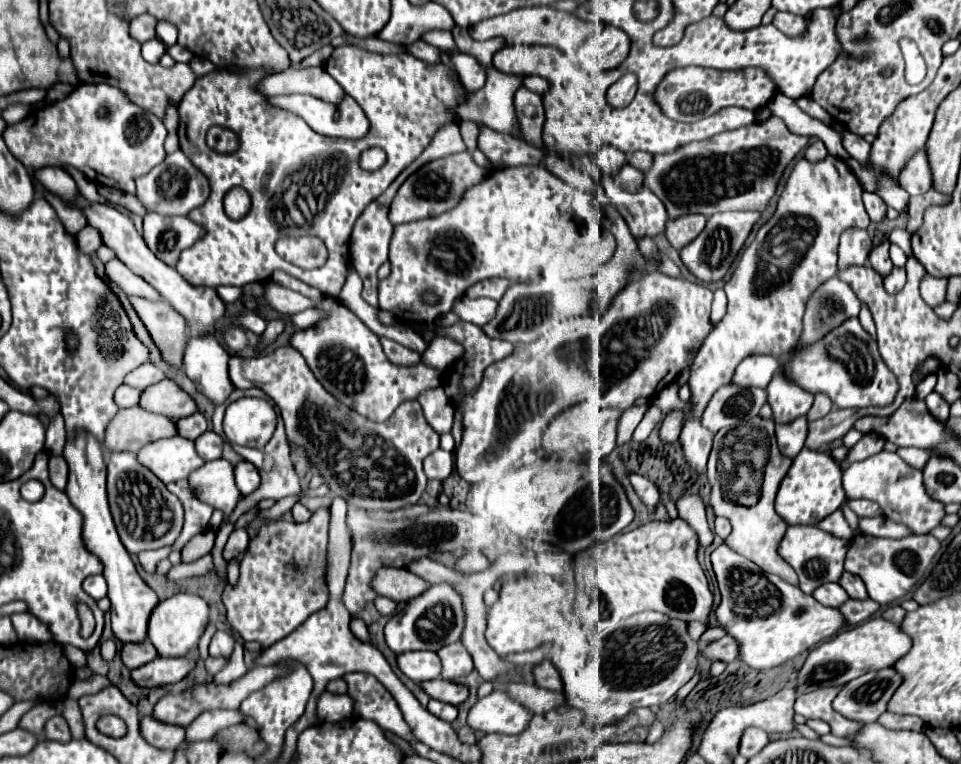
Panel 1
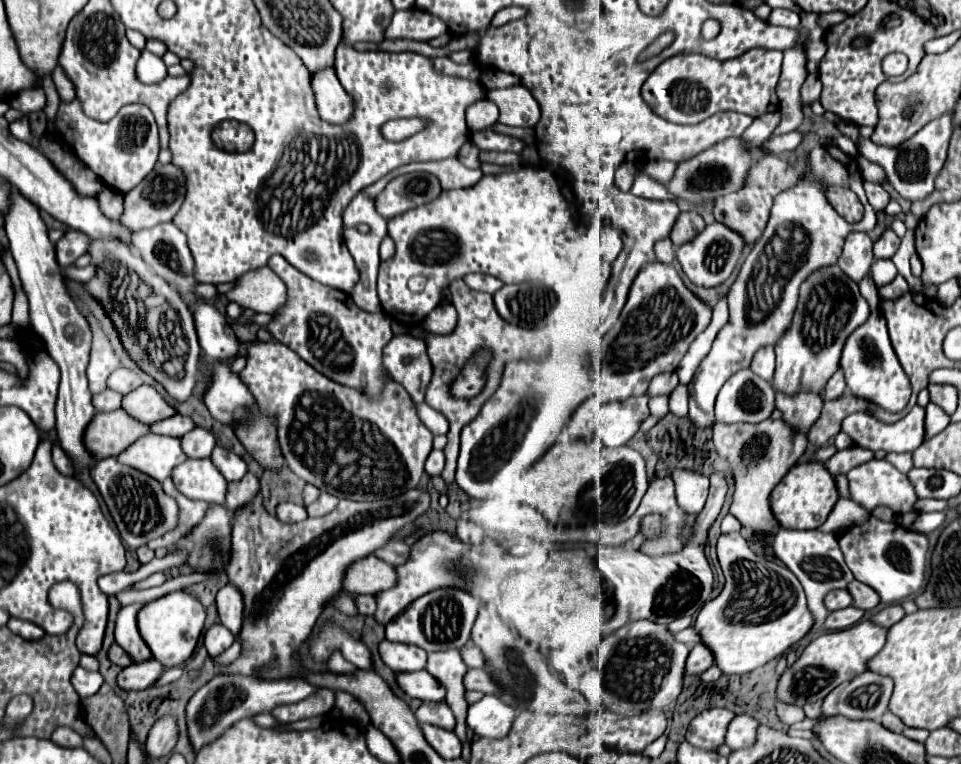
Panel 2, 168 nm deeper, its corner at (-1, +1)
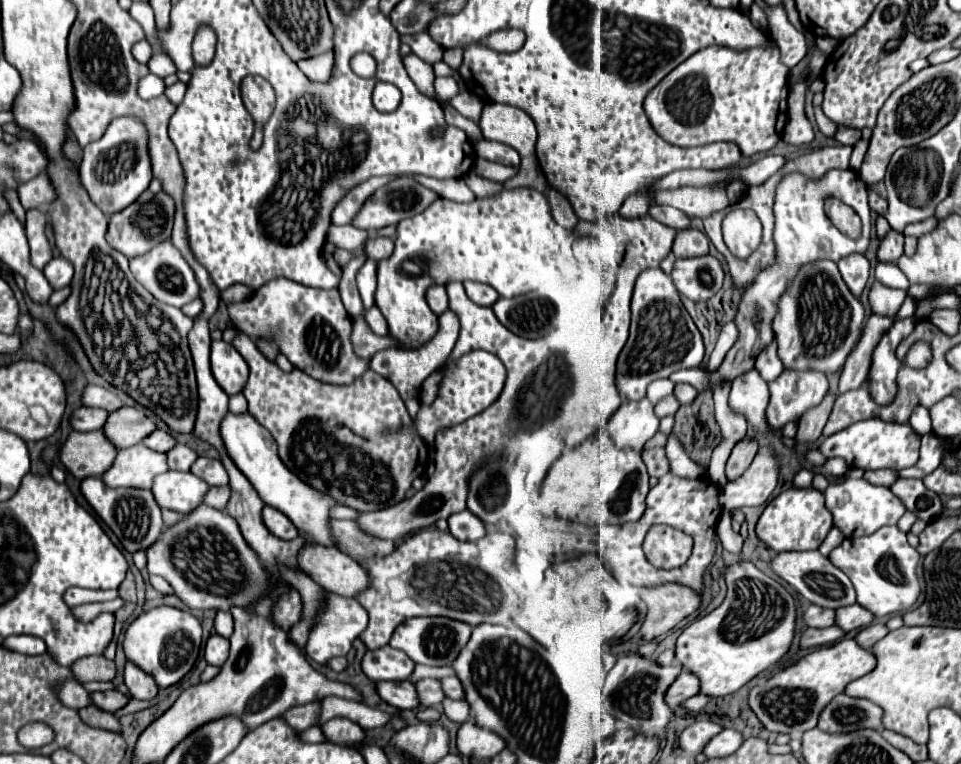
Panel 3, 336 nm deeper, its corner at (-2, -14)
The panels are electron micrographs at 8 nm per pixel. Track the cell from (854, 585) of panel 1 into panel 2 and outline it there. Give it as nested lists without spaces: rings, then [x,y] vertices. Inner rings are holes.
[[[853,580],[847,590],[849,590],[851,598],[853,598],[853,606],[855,608],[871,610],[871,608],[875,608],[879,604],[879,596],[877,596],[877,592],[871,586],[865,586],[865,584]]]

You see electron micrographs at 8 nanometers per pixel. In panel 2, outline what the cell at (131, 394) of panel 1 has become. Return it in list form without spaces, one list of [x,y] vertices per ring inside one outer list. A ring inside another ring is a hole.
[[[105,390],[105,392],[99,392],[97,396],[93,396],[93,406],[97,412],[111,412],[111,410],[121,408],[121,400],[123,400],[121,394],[117,394],[113,390]]]

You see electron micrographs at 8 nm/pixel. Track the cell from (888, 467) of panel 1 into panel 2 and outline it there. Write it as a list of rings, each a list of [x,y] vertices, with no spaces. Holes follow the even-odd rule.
[[[869,460],[865,464],[859,464],[847,472],[847,480],[849,480],[849,498],[859,506],[863,506],[867,512],[871,512],[877,506],[887,506],[895,514],[905,514],[913,510],[913,504],[917,500],[909,478],[887,460]]]

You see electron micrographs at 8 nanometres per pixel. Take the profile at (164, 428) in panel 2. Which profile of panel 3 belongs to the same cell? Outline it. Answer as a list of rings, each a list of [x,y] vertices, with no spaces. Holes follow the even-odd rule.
[[[156,429],[152,435],[148,435],[146,439],[144,439],[144,443],[150,447],[150,449],[166,453],[170,449],[178,443],[168,431],[160,431],[160,429]]]

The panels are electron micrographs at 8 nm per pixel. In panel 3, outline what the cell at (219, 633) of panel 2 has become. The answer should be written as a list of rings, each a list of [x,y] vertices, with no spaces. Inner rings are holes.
[[[214,633],[208,643],[206,643],[206,661],[208,665],[216,665],[216,667],[222,667],[228,659],[228,653],[230,653],[230,641],[218,633]]]

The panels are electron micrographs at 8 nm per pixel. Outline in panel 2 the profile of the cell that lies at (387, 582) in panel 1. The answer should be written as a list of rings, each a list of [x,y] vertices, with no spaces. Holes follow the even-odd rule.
[[[365,556],[365,560],[357,560],[357,564],[353,564],[353,568],[349,568],[349,572],[345,572],[345,592],[351,592],[351,594],[377,594],[385,588],[393,588],[395,580],[397,580],[397,576],[395,576],[393,566],[385,564],[377,556]]]

